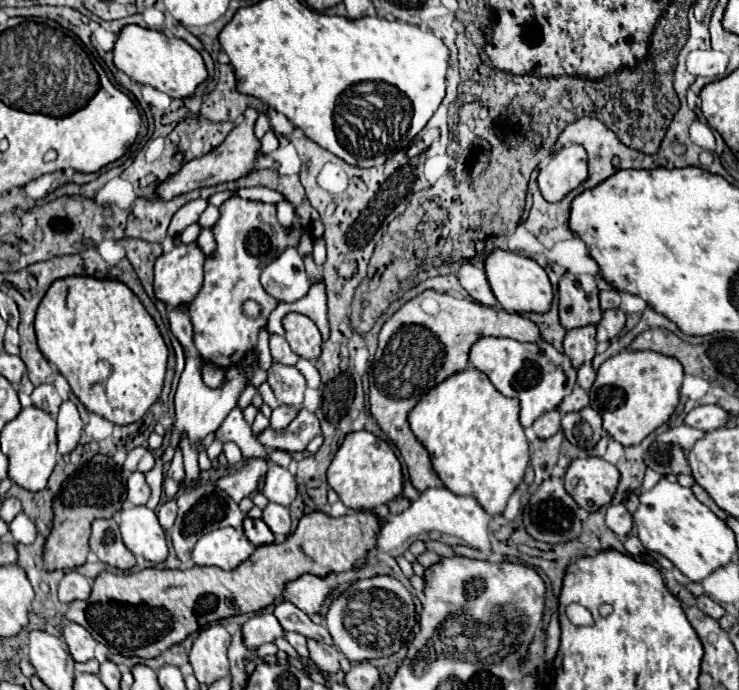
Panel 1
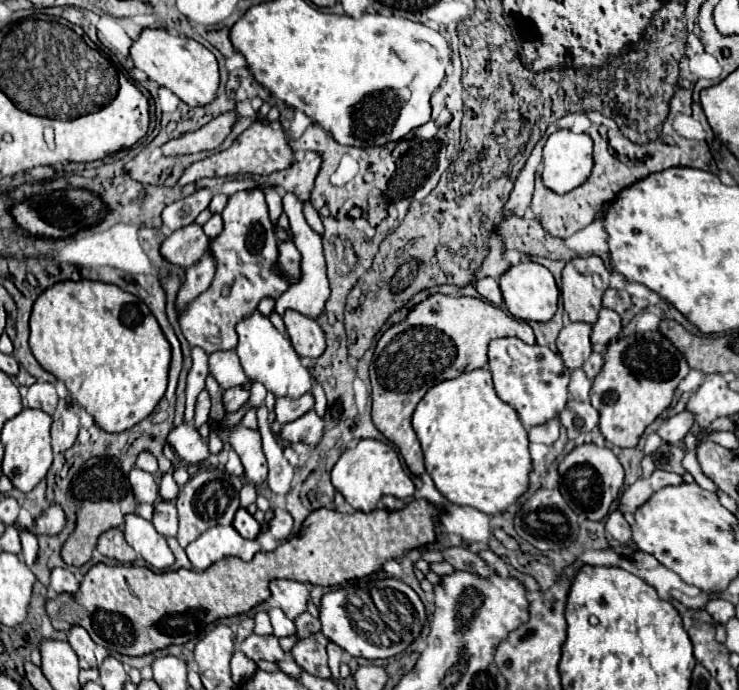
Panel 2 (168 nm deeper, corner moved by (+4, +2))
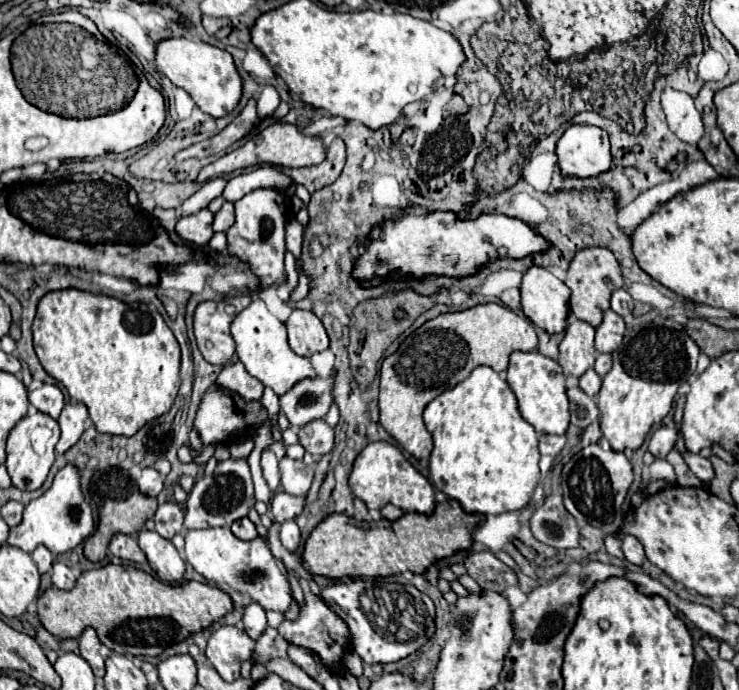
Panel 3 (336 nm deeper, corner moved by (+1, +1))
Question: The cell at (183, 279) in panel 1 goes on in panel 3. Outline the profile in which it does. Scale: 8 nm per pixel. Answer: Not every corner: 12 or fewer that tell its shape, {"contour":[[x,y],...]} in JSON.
{"contour":[[210,209],[180,217],[176,233],[198,247],[214,235]]}

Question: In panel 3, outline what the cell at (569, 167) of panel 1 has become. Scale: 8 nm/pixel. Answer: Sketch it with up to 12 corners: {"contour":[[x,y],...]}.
{"contour":[[570,125],[556,145],[564,175],[612,167],[608,133]]}

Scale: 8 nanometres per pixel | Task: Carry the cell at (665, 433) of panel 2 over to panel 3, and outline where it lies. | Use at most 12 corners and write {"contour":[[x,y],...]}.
{"contour":[[674,427],[654,431],[648,451],[666,457],[678,439]]}

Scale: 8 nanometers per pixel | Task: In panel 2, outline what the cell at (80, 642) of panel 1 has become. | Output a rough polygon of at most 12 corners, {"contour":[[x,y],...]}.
{"contour":[[73,626],[67,642],[81,668],[95,666],[95,642],[87,630]]}

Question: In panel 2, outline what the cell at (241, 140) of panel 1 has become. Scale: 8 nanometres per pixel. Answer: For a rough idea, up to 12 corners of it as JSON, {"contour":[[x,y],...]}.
{"contour":[[253,122],[223,152],[185,168],[201,178],[267,176],[293,164],[281,128]]}

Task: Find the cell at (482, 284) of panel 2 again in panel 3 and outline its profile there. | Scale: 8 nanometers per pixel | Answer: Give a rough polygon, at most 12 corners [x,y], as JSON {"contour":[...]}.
{"contour":[[506,289],[502,303],[512,311],[520,311],[520,289]]}

